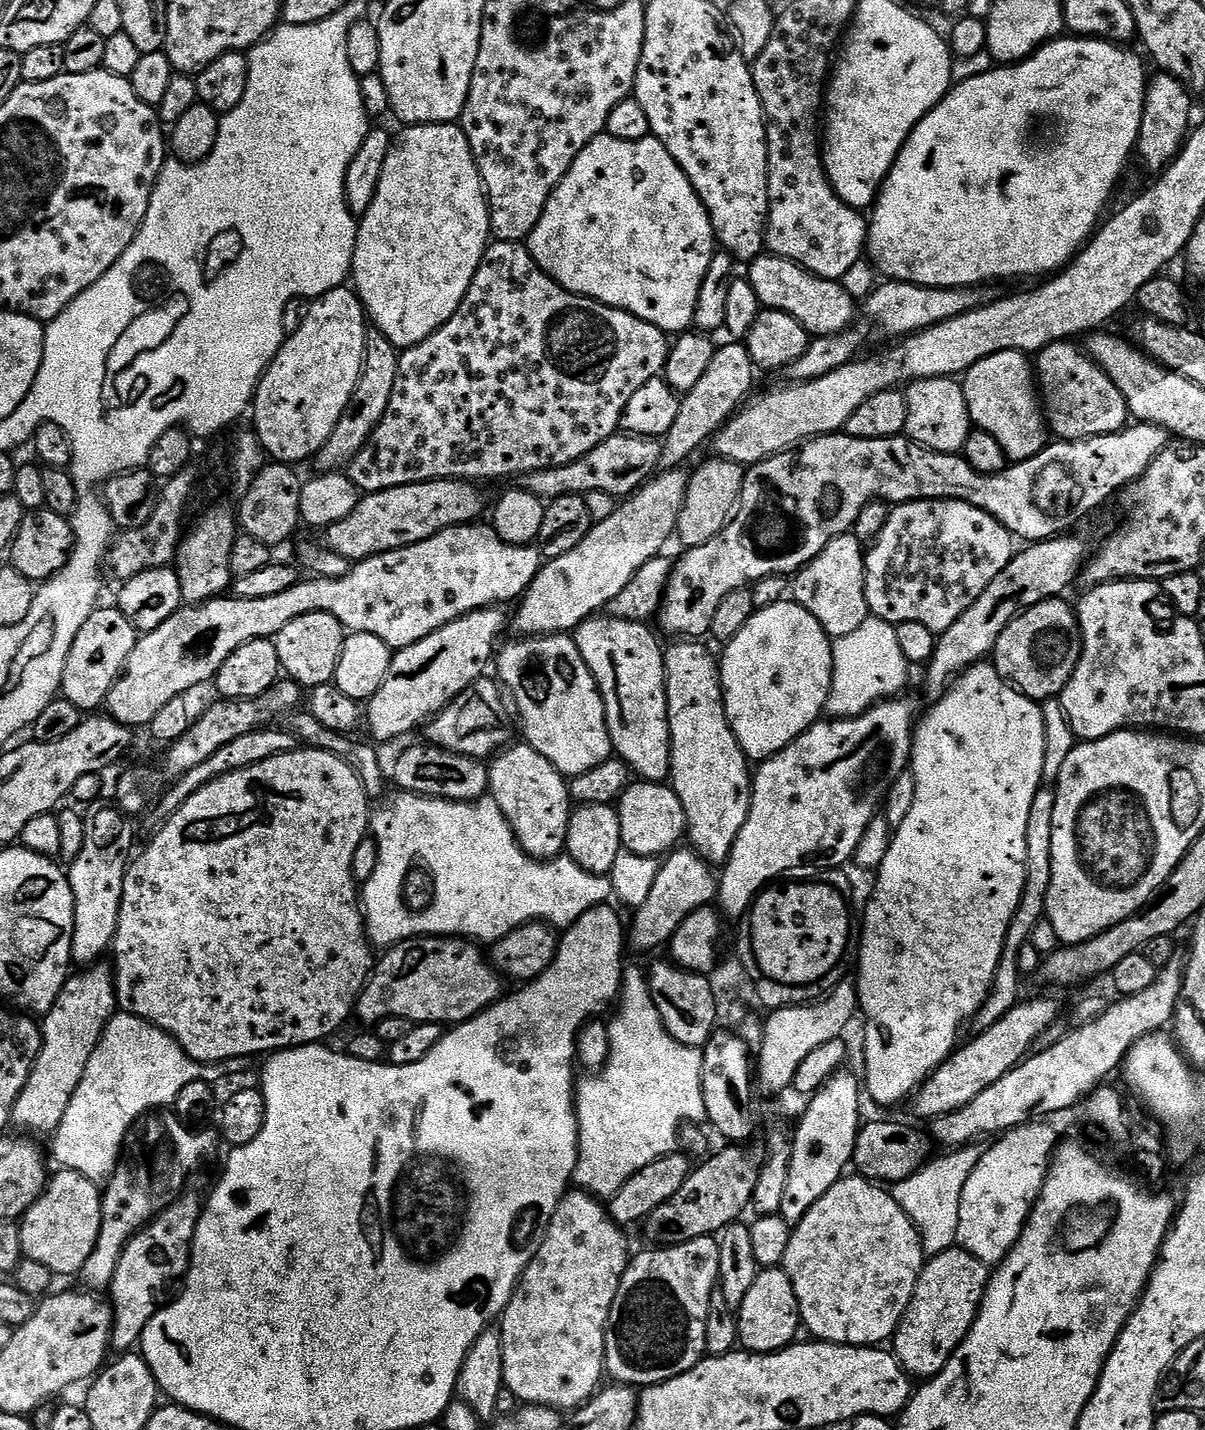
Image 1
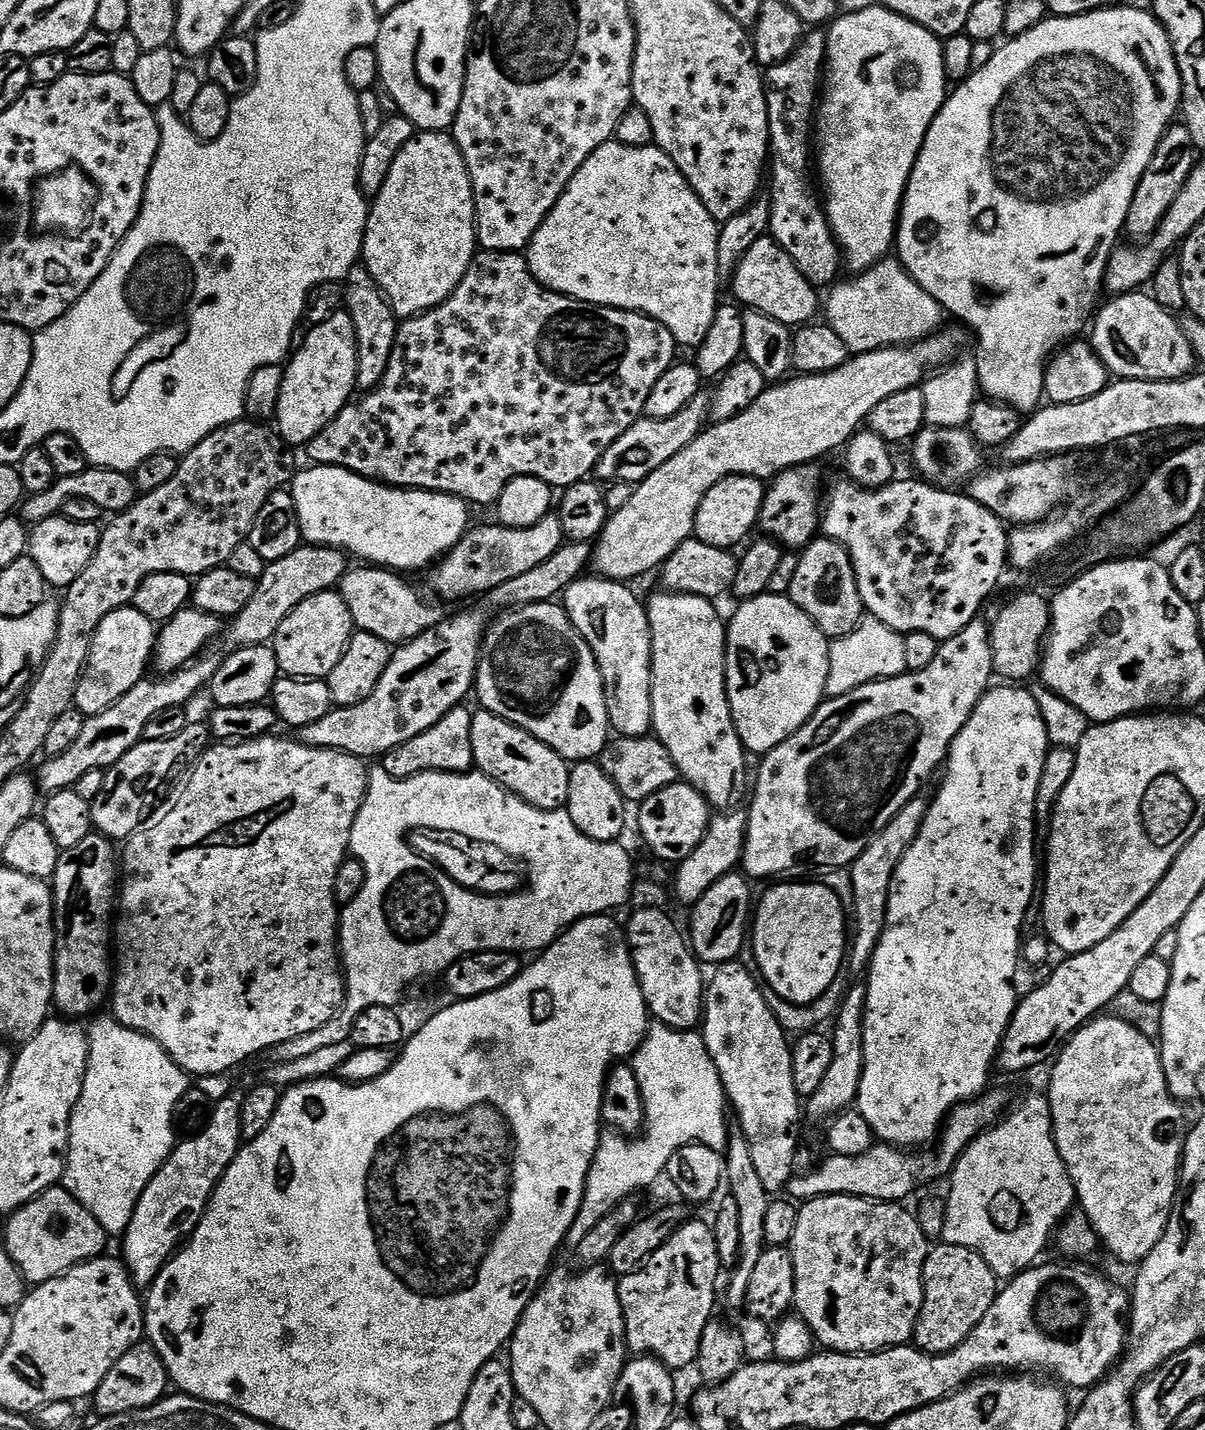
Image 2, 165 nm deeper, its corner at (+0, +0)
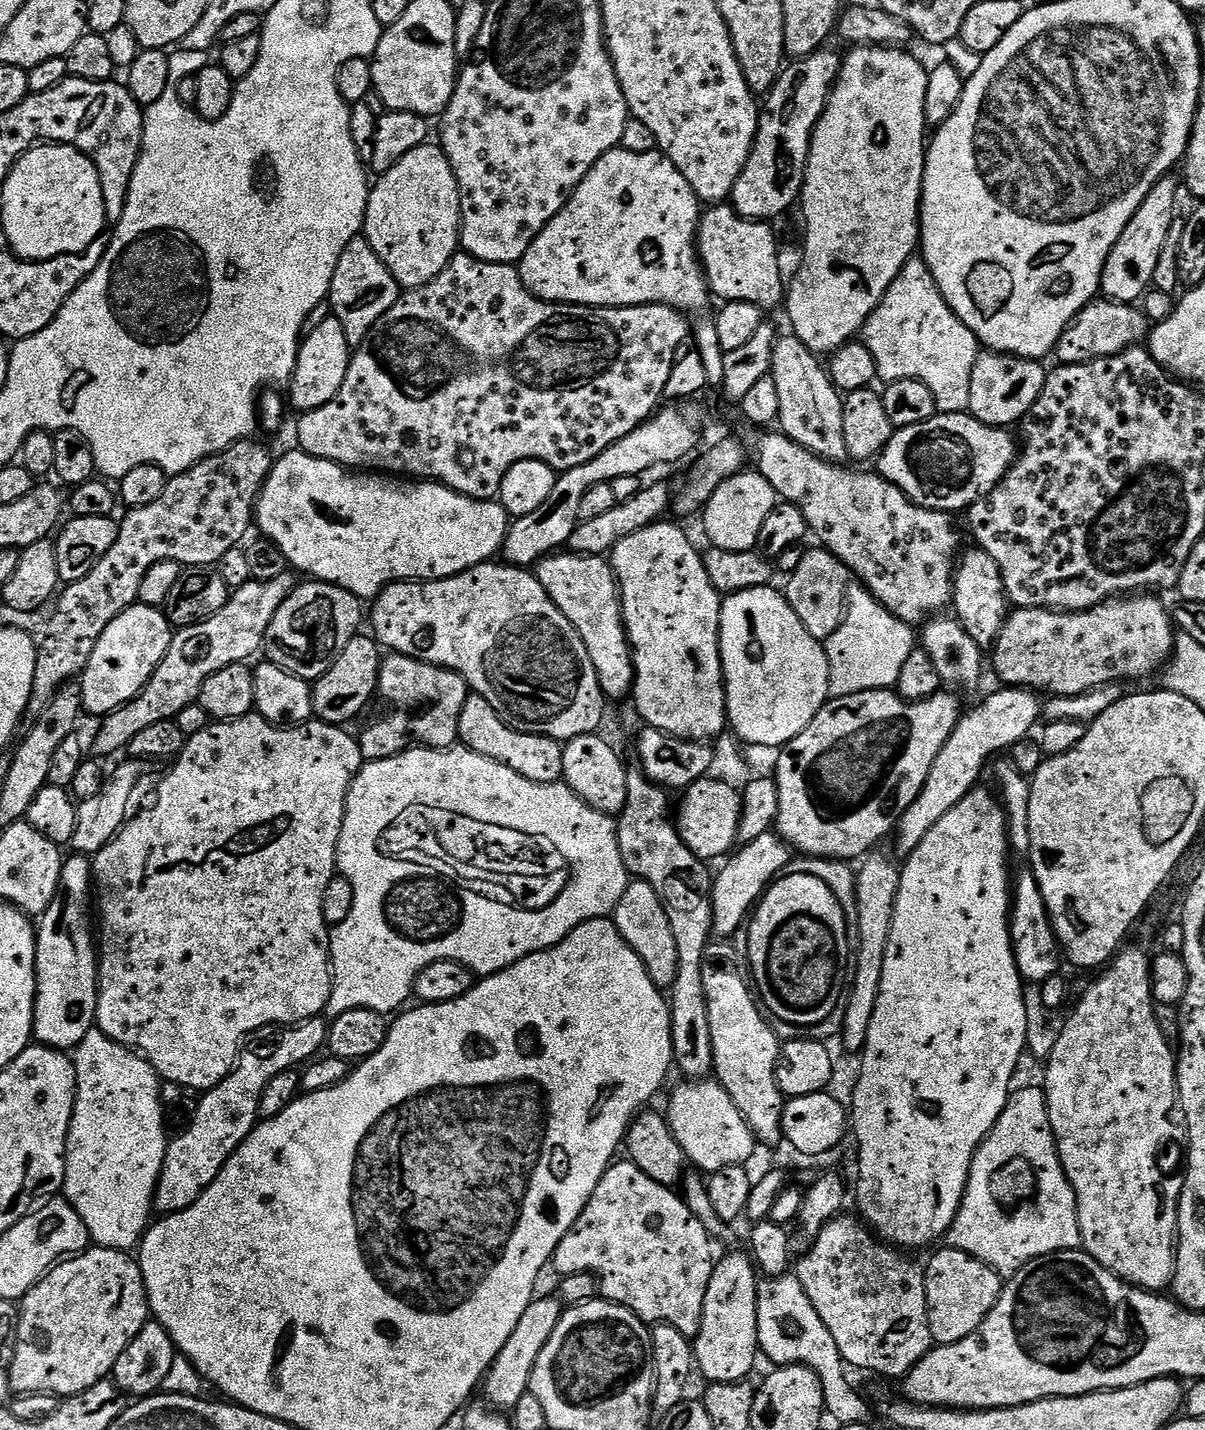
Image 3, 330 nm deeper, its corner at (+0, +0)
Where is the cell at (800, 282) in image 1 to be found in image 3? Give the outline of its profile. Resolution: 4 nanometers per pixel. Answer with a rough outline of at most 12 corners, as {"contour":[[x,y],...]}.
{"contour":[[731,203],[696,230],[708,291],[771,310],[785,303],[773,225]]}

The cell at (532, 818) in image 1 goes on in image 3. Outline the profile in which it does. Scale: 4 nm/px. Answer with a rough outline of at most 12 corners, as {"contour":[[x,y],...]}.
{"contour":[[469,694],[461,745],[530,782],[563,777],[564,744],[522,732]]}

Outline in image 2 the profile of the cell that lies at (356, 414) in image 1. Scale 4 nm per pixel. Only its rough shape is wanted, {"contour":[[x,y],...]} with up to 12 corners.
{"contour":[[351,268],[342,308],[356,335],[356,387],[388,369],[398,317],[367,268]]}

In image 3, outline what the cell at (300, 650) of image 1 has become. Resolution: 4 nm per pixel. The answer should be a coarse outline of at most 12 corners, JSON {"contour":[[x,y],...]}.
{"contour":[[304,583],[266,630],[271,663],[315,682],[361,631],[362,601]]}

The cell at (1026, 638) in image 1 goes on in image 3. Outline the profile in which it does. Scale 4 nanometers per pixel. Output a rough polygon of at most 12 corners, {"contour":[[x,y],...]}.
{"contour":[[979,546],[958,560],[954,616],[981,650],[1010,615],[998,562]]}

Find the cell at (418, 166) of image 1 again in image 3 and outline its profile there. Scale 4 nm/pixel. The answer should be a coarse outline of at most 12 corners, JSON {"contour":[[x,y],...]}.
{"contour":[[439,143],[371,185],[362,235],[401,289],[460,248],[460,187]]}

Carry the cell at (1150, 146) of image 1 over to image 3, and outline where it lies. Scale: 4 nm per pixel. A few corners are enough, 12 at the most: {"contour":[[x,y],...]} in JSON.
{"contour":[[1175,175],[1146,194],[1100,279],[1100,292],[1135,305],[1153,287],[1177,223]]}

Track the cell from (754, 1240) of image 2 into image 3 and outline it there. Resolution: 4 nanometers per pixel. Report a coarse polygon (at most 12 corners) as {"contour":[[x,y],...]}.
{"contour":[[749,1253],[715,1261],[694,1364],[747,1380],[760,1352]]}

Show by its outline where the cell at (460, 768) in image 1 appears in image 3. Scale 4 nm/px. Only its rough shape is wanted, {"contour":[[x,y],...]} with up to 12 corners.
{"contour":[[388,654],[392,712],[359,733],[365,761],[457,743],[470,694],[449,668]]}

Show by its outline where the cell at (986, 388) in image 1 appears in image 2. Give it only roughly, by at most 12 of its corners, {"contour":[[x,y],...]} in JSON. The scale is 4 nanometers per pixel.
{"contour":[[1149,9],[949,91],[894,252],[1031,414],[1184,87]]}

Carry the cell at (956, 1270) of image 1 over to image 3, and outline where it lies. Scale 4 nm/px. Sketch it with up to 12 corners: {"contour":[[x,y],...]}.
{"contour":[[951,1246],[924,1268],[937,1345],[962,1342],[1005,1285]]}

